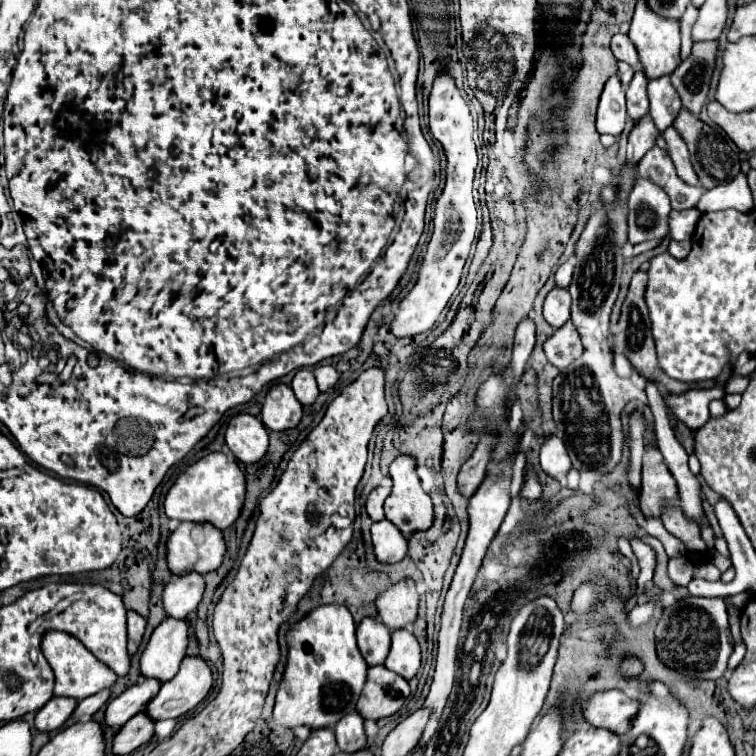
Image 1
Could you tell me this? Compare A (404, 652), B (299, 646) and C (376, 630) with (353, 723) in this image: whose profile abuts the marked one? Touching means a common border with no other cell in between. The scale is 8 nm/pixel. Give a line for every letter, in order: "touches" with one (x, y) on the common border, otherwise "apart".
A: apart
B: touches (343, 716)
C: apart

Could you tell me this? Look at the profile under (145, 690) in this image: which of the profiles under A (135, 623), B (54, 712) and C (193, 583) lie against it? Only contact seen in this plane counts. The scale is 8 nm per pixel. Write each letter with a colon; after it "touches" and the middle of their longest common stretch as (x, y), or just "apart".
A: apart
B: apart
C: apart

